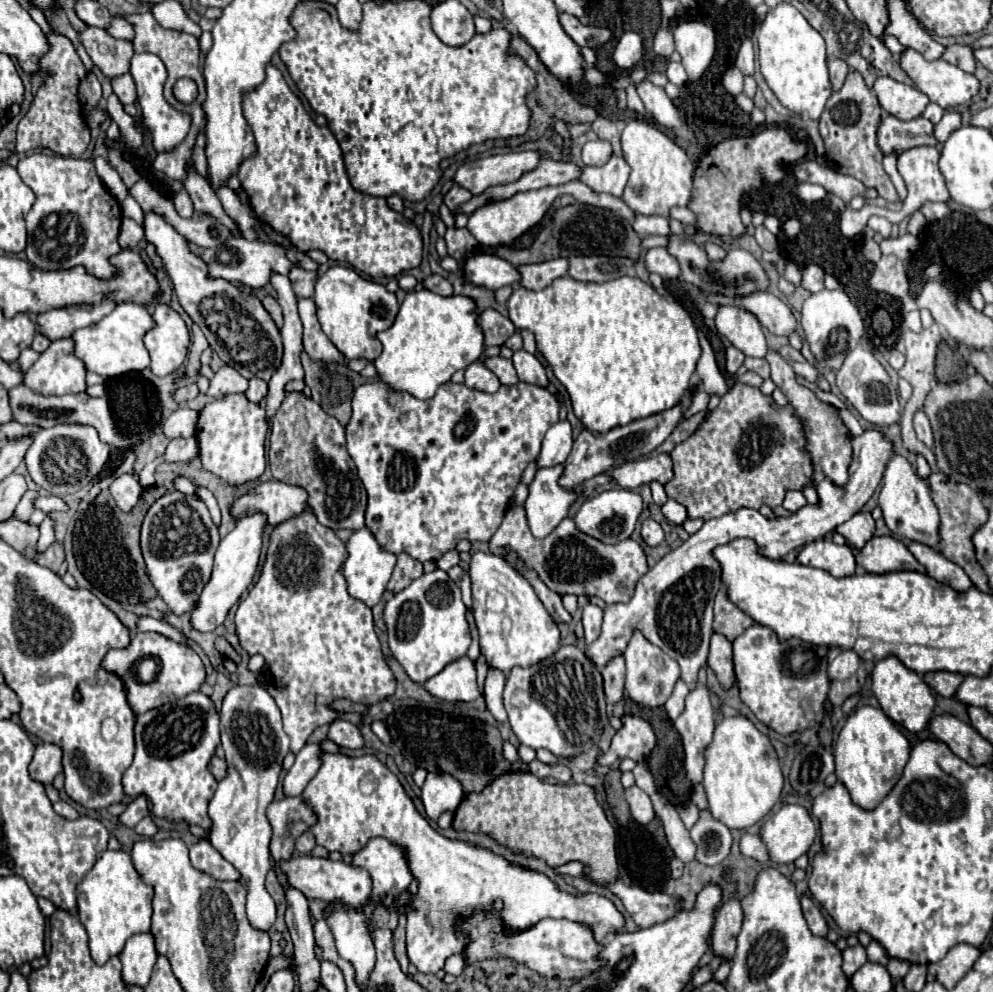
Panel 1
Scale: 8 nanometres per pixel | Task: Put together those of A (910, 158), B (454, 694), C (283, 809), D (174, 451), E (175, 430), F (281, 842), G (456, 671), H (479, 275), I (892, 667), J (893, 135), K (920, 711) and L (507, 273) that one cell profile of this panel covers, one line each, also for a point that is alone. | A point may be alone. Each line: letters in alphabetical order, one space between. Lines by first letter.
A
B G
C F
D
E
H L
I K
J

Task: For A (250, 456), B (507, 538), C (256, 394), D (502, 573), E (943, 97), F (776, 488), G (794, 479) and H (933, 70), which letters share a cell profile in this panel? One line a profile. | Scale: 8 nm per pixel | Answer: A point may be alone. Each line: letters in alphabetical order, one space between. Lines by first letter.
A
B
C
D
E H
F G

